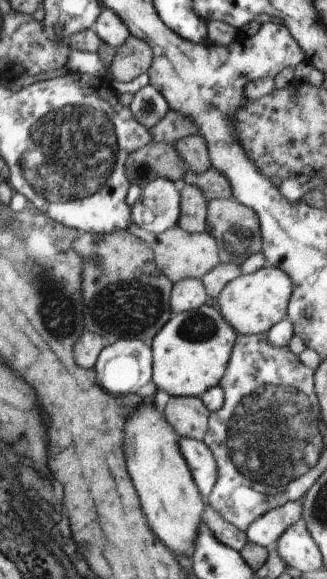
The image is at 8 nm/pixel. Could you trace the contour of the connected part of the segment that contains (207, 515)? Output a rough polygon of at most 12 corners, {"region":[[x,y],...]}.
{"region":[[205,502],[201,522],[224,546],[240,550],[245,533]]}

